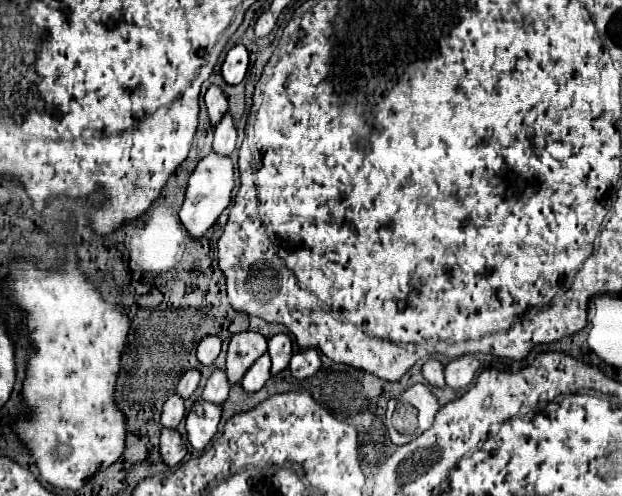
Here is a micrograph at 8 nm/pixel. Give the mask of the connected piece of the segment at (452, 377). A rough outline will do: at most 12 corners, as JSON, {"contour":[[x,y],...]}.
{"contour":[[471,354],[445,366],[447,386],[465,388],[475,378],[479,360]]}

